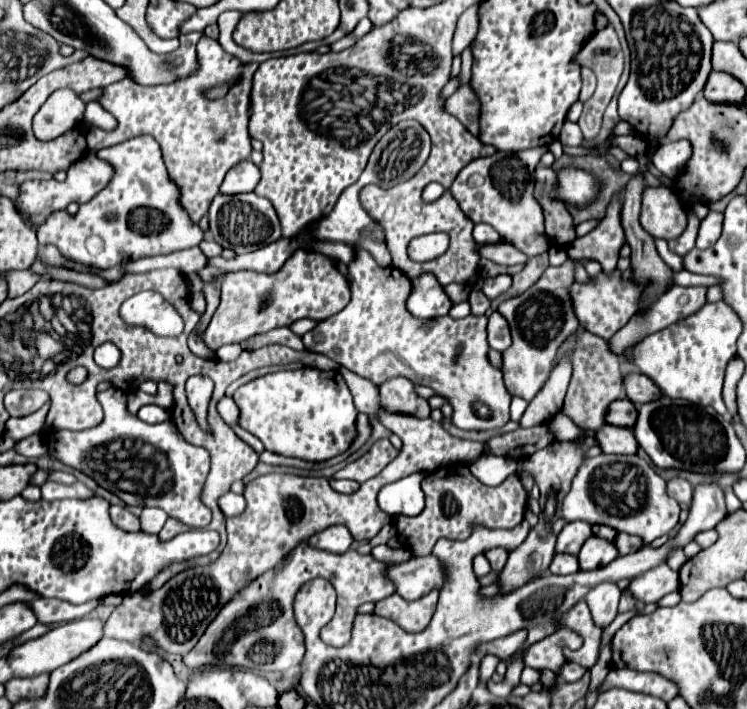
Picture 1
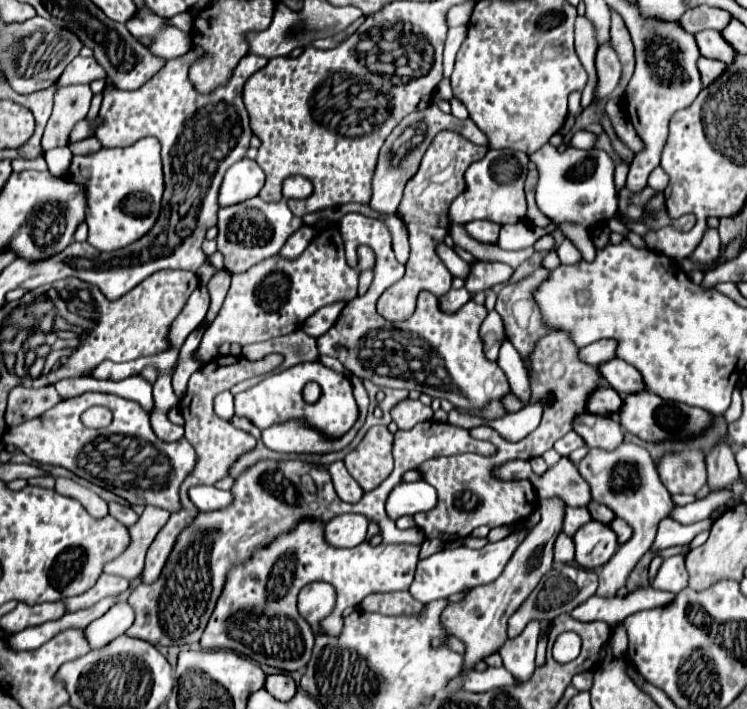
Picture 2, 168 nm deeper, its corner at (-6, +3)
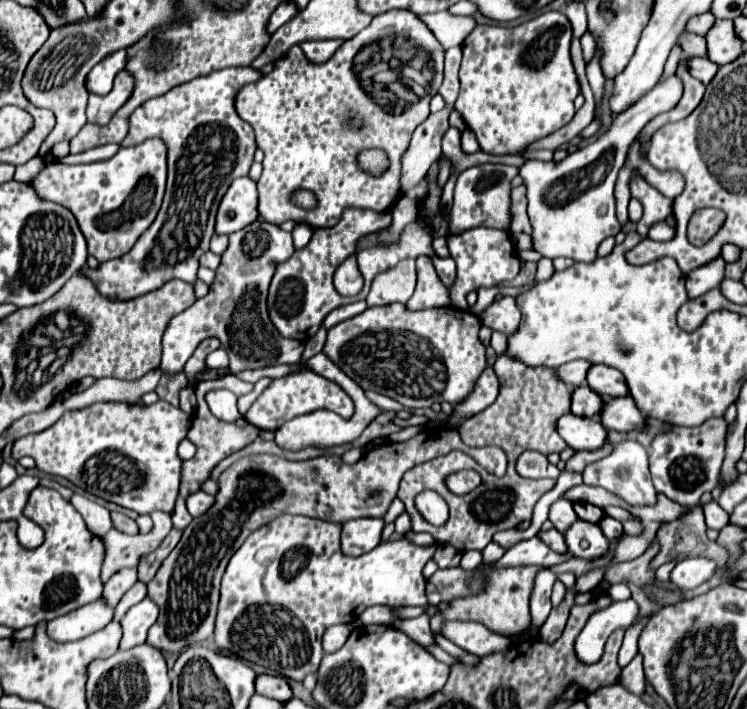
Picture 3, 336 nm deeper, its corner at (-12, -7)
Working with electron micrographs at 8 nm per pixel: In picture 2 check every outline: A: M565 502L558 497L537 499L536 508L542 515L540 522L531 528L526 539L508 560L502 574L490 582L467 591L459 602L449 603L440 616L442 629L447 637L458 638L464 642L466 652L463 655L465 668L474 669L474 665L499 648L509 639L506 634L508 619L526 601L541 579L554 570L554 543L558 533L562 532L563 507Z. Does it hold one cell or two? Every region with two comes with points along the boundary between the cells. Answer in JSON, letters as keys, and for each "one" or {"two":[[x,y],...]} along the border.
{"A":"one"}

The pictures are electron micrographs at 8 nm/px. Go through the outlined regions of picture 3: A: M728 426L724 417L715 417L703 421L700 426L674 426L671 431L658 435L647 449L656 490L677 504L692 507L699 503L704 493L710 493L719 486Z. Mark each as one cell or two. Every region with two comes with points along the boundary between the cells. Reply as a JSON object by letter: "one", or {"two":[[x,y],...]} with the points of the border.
{"A":"one"}

